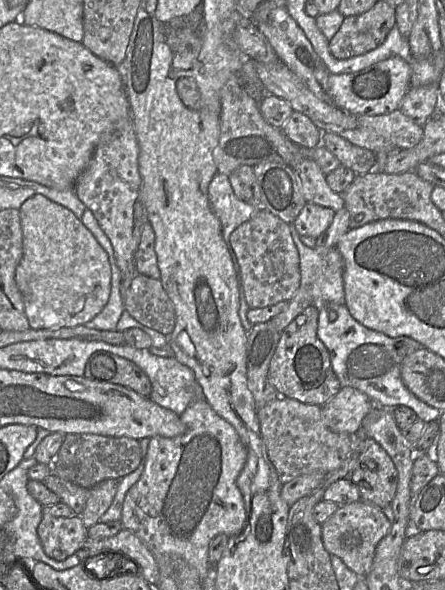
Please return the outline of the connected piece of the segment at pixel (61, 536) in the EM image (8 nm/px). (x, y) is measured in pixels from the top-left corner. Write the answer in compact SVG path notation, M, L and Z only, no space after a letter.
M43 515L37 533L46 555L63 561L82 547L88 539L87 530L80 515L71 518Z

